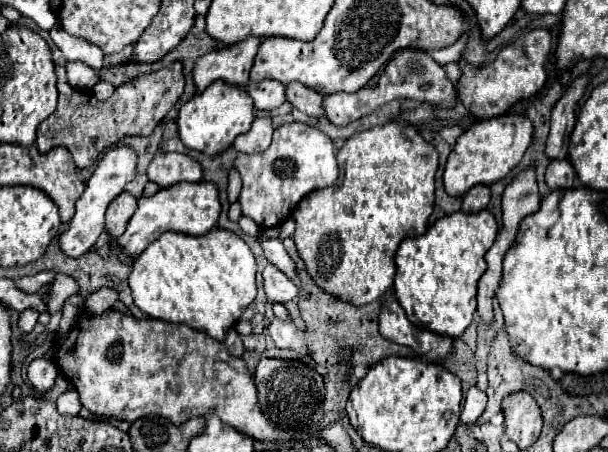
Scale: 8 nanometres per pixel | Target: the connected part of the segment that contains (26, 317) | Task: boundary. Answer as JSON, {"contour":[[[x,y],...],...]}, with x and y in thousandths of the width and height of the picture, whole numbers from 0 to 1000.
{"contour":[[[43,684],[43,688],[36,688],[33,692],[33,706],[30,706],[30,719],[33,719],[33,728],[39,732],[39,737],[49,737],[53,728],[56,728],[56,719],[59,719],[59,710],[63,710],[63,688],[59,684]]]}

